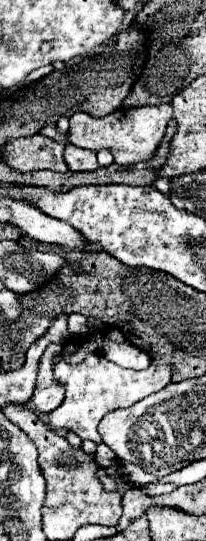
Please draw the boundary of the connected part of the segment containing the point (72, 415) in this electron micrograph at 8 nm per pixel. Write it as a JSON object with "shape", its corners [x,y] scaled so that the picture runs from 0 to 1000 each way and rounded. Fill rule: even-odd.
{"shape":[[[422,652],[422,660],[374,675],[286,667],[257,678],[257,693],[277,708],[316,719],[316,741],[306,749],[286,749],[267,760],[238,763],[238,786],[257,793],[354,797],[403,811],[471,815],[481,811],[471,786],[490,771],[510,771],[529,760],[558,760],[578,752],[626,752],[675,738],[782,723],[782,715],[830,708],[840,686],[850,682],[820,671],[762,664],[733,664],[733,675],[694,686],[626,686],[626,682],[587,682],[578,675],[539,671],[510,656],[481,652]]]}

